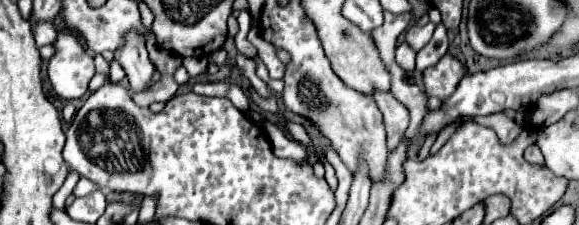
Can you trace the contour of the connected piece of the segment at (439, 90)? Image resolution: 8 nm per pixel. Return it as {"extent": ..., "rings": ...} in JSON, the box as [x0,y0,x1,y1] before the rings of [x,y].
{"extent":[423,53,465,101],"rings":[[[445,53],[445,57],[441,57],[437,65],[423,71],[425,93],[429,97],[439,97],[441,101],[445,101],[445,97],[449,97],[453,89],[457,89],[457,81],[461,81],[465,73],[465,65],[459,63],[459,59],[451,53]]]}

